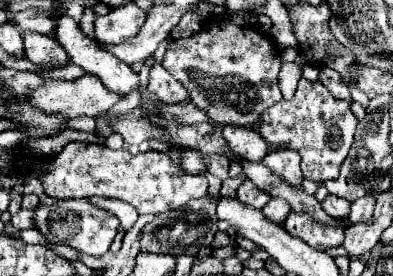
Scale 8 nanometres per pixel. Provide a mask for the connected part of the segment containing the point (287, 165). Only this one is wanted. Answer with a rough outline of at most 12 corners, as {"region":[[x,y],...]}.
{"region":[[274,149],[262,163],[284,177],[294,189],[302,187],[300,155]]}

